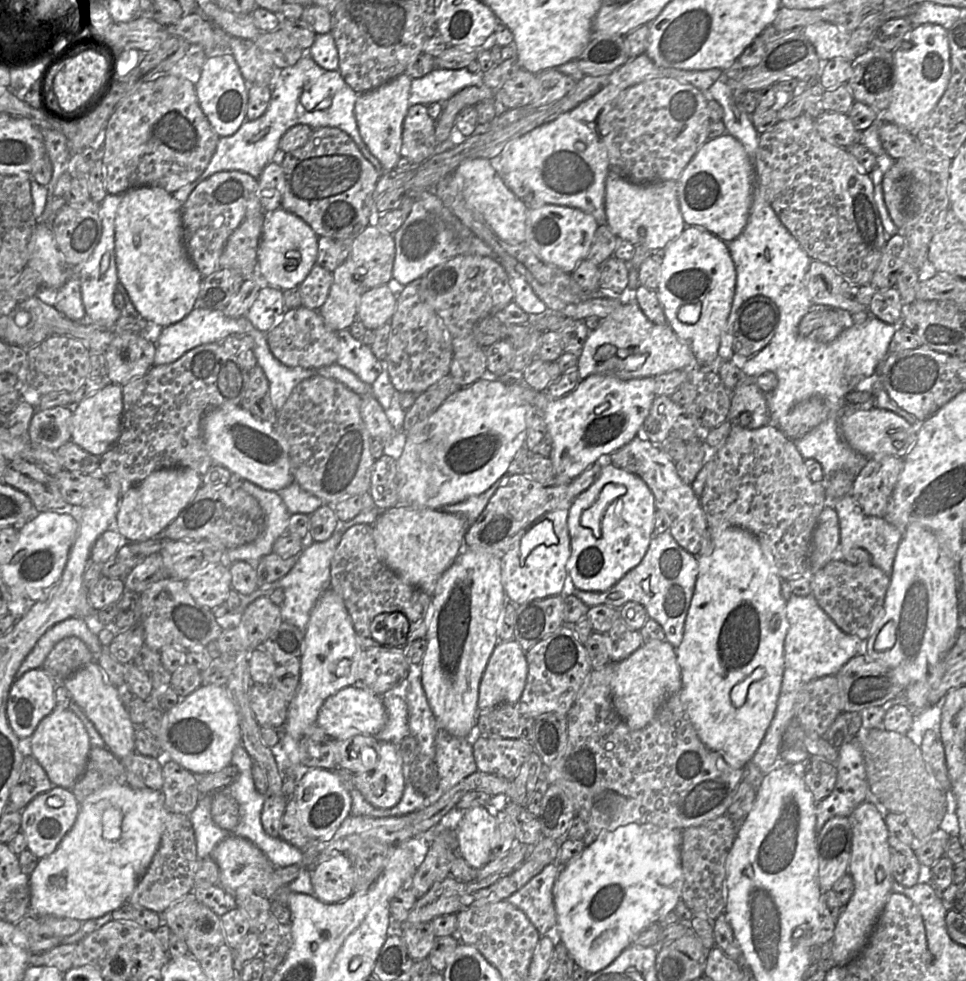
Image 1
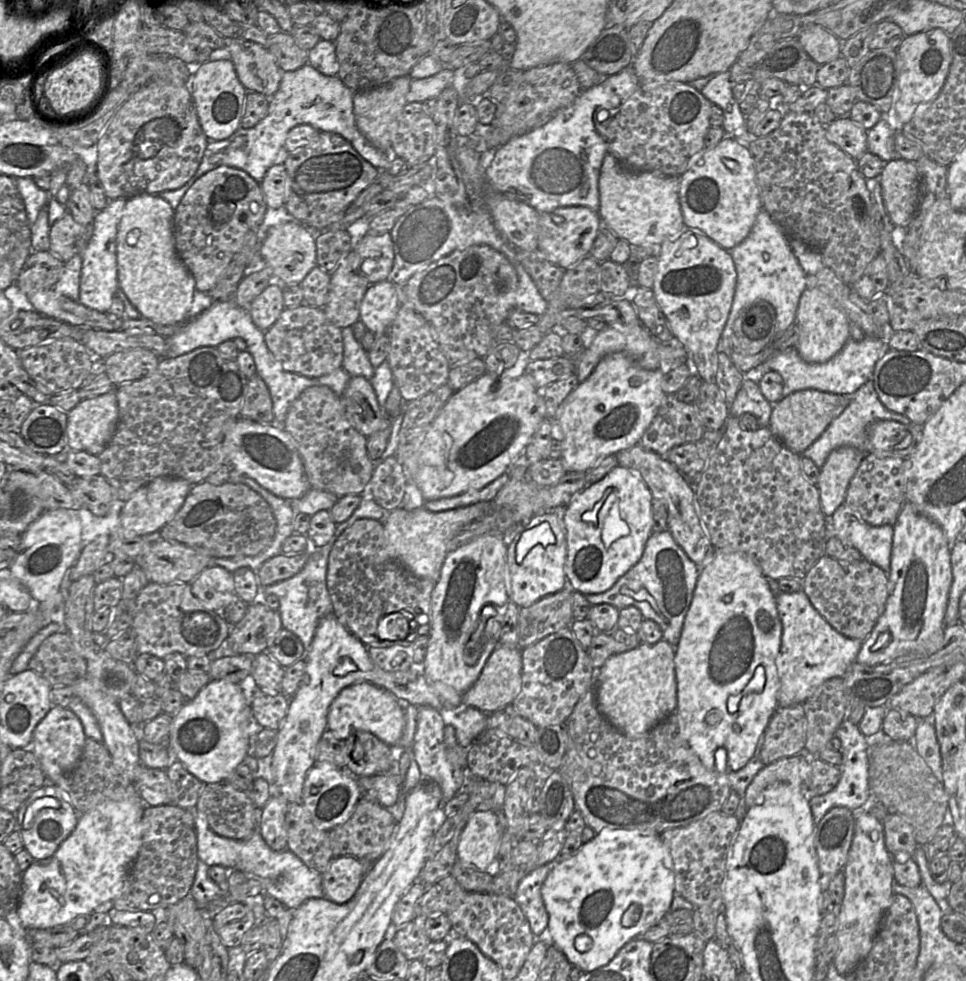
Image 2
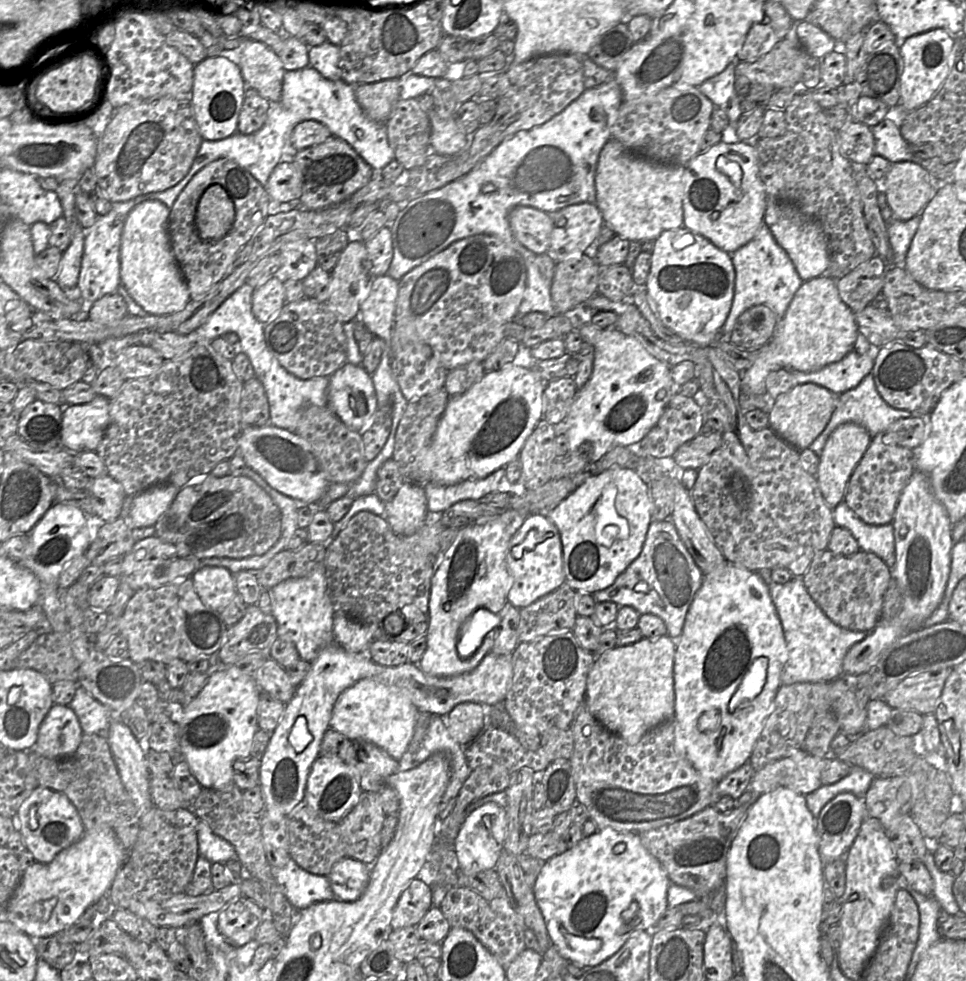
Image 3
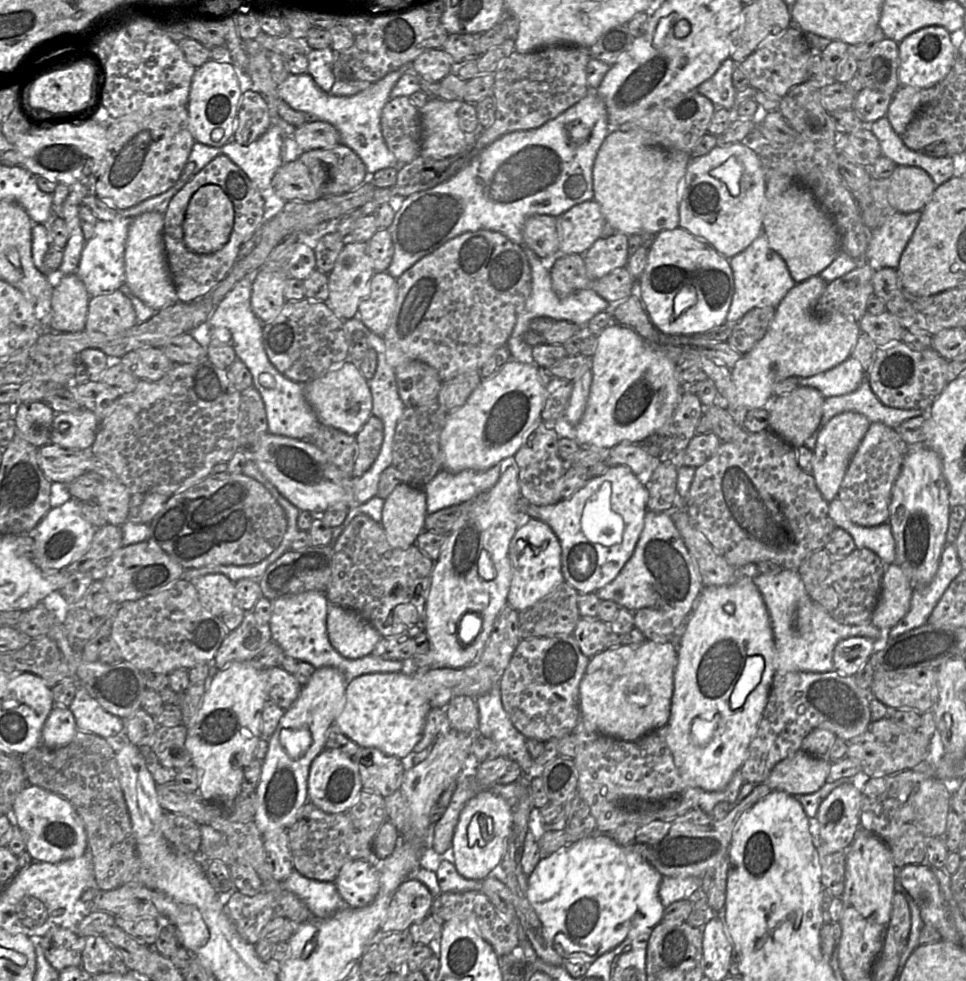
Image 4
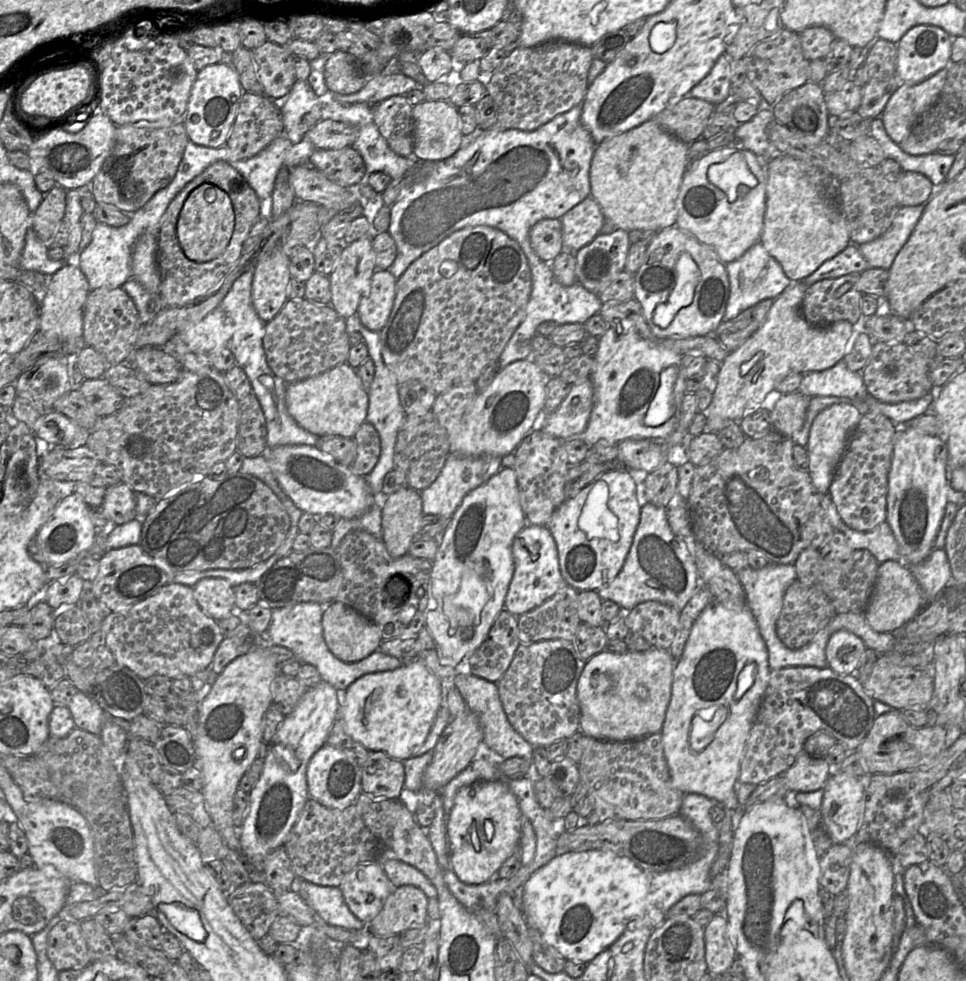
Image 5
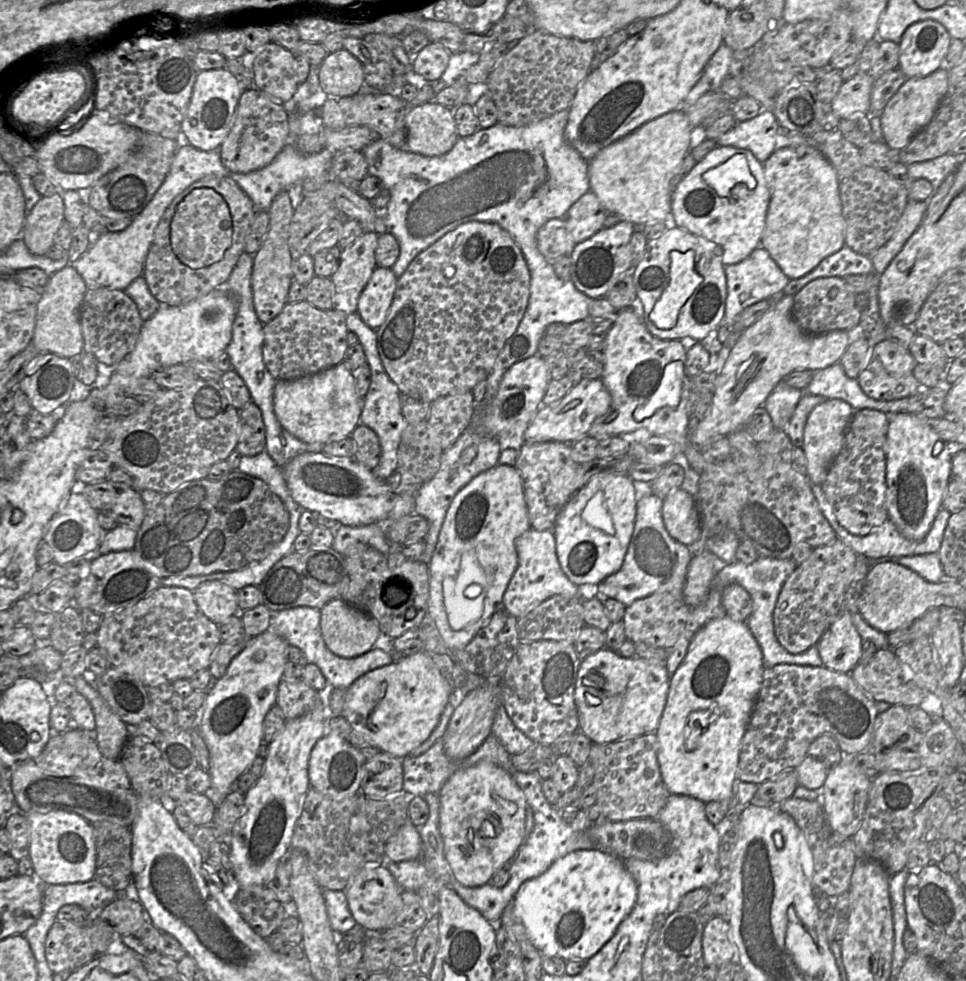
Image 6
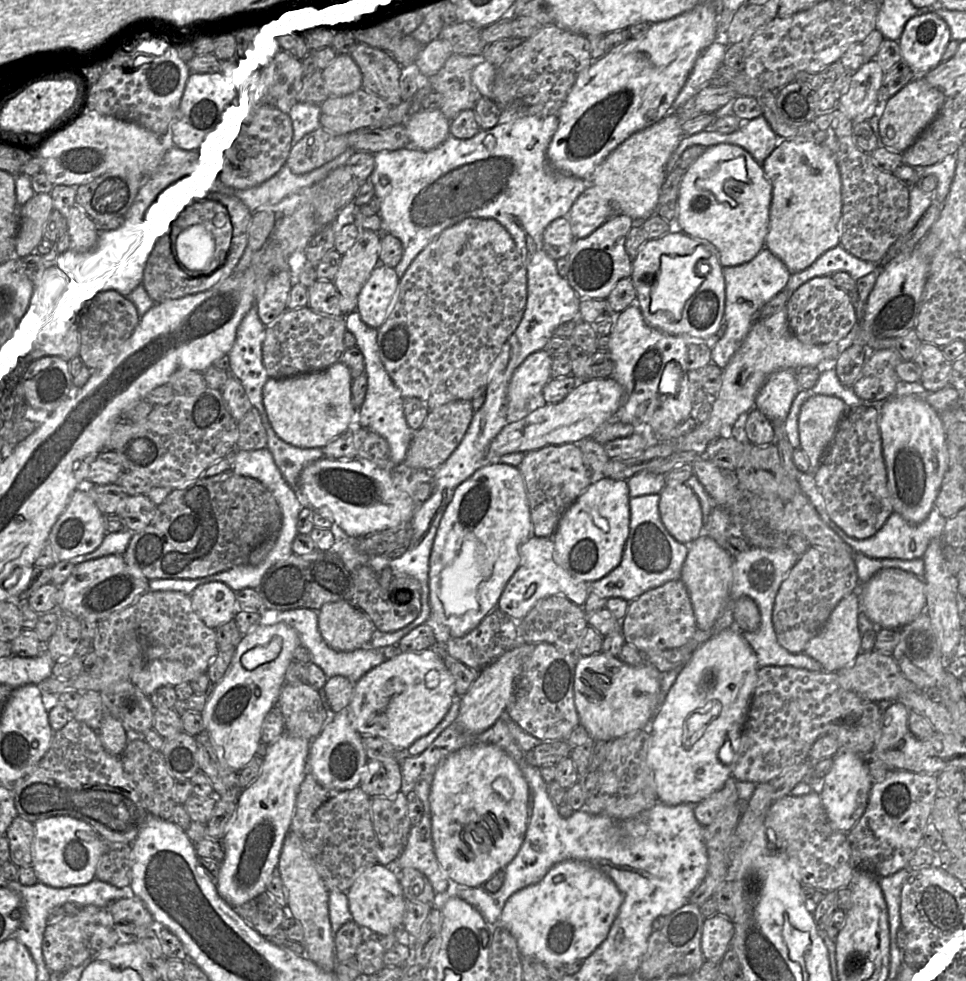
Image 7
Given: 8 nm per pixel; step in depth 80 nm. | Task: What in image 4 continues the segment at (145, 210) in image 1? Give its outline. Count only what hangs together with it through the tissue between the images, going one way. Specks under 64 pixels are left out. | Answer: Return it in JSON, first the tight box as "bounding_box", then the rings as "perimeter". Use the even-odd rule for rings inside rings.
{"bounding_box":[124,212,178,311],"perimeter":[[[146,212],[135,217],[129,227],[124,262],[125,283],[132,293],[158,311],[178,302],[163,247],[164,215]]]}

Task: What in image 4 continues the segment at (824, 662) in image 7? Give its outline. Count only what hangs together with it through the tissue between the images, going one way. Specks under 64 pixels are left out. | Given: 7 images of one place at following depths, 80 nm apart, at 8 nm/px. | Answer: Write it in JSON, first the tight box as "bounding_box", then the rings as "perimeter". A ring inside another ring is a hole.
{"bounding_box":[833,637,876,676],"perimeter":[[[850,637],[838,642],[833,652],[834,670],[854,676],[876,650],[876,643],[865,637]]]}

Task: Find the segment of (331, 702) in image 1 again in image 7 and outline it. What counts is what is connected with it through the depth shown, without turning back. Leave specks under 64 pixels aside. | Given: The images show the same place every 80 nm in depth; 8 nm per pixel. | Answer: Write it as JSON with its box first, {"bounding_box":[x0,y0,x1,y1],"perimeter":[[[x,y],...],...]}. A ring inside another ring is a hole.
{"bounding_box":[348,648,455,751],"perimeter":[[[428,648],[419,652],[400,652],[370,670],[354,684],[348,705],[349,719],[360,735],[383,738],[396,749],[406,751],[414,741],[430,733],[442,721],[455,696],[454,678],[437,651]]]}

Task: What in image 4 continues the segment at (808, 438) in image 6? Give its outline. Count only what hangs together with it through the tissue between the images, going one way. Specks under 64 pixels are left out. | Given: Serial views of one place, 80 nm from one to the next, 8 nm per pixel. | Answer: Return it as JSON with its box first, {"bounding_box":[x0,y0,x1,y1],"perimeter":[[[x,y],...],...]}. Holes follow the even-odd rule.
{"bounding_box":[812,411,870,502],"perimeter":[[[848,411],[835,415],[818,432],[812,458],[812,476],[823,498],[830,502],[837,498],[848,465],[865,436],[870,422],[862,414]]]}

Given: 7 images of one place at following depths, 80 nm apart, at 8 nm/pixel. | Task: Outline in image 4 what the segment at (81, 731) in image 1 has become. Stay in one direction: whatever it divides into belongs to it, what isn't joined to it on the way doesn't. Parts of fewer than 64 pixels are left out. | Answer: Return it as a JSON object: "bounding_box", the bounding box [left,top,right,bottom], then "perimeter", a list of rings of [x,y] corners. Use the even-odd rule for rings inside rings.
{"bounding_box":[41,704,77,748],"perimeter":[[[55,704],[47,716],[41,742],[50,748],[59,748],[69,744],[77,731],[75,718],[69,707]]]}

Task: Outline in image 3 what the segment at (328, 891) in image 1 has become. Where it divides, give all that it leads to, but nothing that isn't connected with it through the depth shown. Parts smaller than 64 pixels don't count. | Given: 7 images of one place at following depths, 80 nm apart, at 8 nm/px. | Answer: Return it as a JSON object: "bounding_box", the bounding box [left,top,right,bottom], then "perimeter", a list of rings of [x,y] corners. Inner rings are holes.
{"bounding_box":[327,857,370,902],"perimeter":[[[351,857],[337,861],[327,875],[337,900],[354,902],[365,892],[370,881],[370,865]]]}

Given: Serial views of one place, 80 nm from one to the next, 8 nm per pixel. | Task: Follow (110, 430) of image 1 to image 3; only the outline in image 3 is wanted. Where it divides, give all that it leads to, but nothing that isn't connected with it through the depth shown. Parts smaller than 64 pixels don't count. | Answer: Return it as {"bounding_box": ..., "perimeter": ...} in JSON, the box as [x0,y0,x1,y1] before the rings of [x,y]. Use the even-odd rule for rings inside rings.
{"bounding_box":[61,396,110,452],"perimeter":[[[96,396],[89,403],[65,405],[61,447],[70,452],[96,451],[109,423],[110,399]]]}

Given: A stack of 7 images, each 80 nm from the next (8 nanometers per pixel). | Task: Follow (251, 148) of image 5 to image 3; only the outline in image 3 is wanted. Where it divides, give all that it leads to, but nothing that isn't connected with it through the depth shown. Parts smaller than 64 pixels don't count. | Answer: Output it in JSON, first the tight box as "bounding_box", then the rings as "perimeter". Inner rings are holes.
{"bounding_box":[237,88,270,135],"perimeter":[[[247,88],[240,111],[237,132],[250,135],[262,128],[266,119],[270,102],[256,90]]]}

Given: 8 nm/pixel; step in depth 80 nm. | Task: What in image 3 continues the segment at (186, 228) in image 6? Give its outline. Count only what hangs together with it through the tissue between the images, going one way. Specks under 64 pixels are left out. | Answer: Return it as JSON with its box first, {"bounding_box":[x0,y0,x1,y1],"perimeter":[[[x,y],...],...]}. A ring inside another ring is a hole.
{"bounding_box":[196,184,235,240],"perimeter":[[[213,184],[202,194],[196,210],[196,230],[203,240],[219,240],[232,228],[235,208],[221,185]]]}

